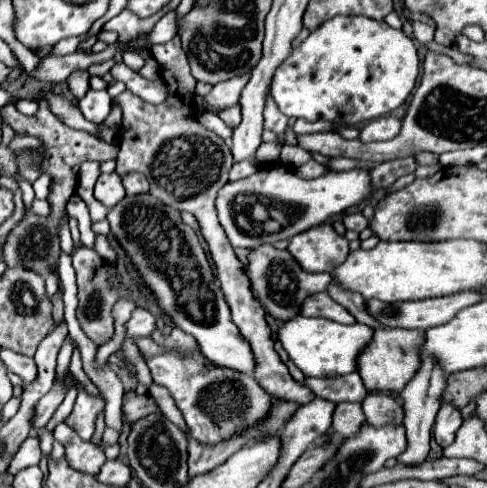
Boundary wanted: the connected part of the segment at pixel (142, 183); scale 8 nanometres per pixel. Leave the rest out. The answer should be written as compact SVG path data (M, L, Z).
M129 172L123 176L123 186L125 186L125 192L127 196L137 196L137 194L143 194L143 192L149 192L147 188L147 178L139 172Z

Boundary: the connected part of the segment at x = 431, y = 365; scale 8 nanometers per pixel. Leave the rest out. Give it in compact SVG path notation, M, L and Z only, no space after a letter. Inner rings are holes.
M433 356L423 358L423 364L421 364L419 372L411 380L411 384L407 384L407 388L401 392L403 410L405 410L403 426L405 426L405 432L407 432L407 448L401 456L397 456L399 462L403 462L403 464L421 464L427 458L431 428L433 428L435 416L439 412L441 396L443 396L445 388L447 388L447 374L443 372L443 368L439 364L435 364Z

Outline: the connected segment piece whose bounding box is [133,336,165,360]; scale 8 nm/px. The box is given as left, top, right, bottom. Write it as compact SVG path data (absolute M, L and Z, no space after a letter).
M135 336L135 338L133 338L133 342L137 344L137 348L139 348L139 352L141 352L141 358L143 358L143 360L153 358L153 356L157 356L157 354L163 354L163 352L165 352L165 348L163 348L163 346L159 346L159 344L157 344L155 340L151 340L151 338Z

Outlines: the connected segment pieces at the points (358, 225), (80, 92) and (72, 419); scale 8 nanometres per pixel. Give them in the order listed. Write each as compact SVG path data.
M355 212L355 214L347 214L343 216L343 224L347 230L355 230L355 232L361 232L369 226L369 220L361 214L361 212Z
M79 70L79 72L75 72L75 74L71 74L69 78L67 78L67 84L69 84L69 90L71 90L71 94L77 98L77 100L81 100L85 94L87 94L87 90L89 90L89 74L87 72L83 72L83 70Z
M77 384L77 400L73 412L65 418L65 424L73 428L81 436L81 440L89 442L95 432L95 420L103 410L105 410L103 394L91 396L81 384Z

